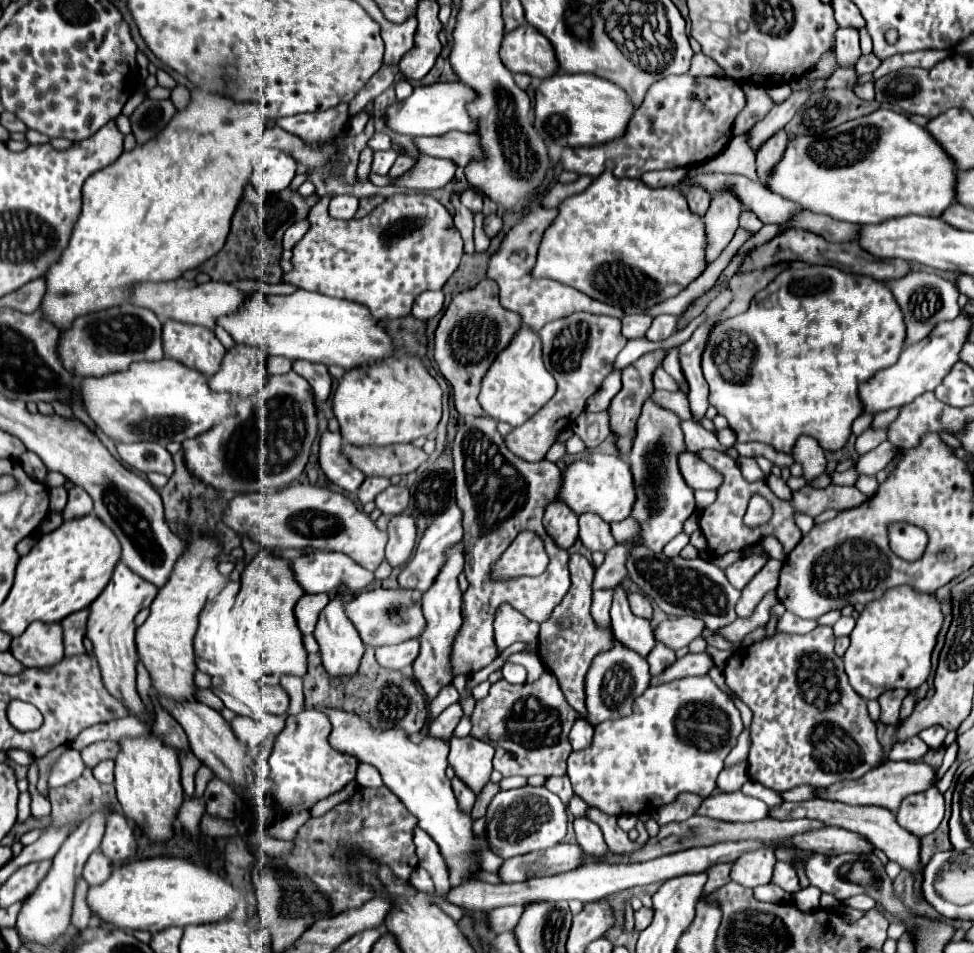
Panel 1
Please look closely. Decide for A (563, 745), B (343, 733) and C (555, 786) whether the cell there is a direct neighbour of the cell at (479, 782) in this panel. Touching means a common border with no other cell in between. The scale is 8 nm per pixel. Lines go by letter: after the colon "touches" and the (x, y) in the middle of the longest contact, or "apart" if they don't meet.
A: touches (489, 743)
B: touches (448, 753)
C: apart

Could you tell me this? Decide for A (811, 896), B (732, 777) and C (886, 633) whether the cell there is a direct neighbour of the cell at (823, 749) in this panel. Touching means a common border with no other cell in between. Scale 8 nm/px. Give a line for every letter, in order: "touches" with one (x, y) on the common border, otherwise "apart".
A: apart
B: touches (746, 770)
C: touches (849, 682)

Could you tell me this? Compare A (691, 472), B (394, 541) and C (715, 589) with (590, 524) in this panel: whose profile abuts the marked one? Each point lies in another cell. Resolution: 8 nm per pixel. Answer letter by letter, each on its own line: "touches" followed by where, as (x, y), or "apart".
A: apart
B: apart
C: touches (611, 533)

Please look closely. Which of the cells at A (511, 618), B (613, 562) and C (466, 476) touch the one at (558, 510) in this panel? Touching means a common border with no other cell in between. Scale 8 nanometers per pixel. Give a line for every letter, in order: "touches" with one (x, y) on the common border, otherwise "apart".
A: apart
B: apart
C: touches (547, 530)

